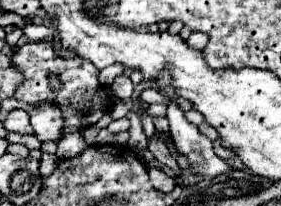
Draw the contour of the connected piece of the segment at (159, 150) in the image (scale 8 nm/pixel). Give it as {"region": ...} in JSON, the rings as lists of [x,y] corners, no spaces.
{"region":[[[156,135],[148,141],[148,149],[152,151],[152,155],[162,163],[162,165],[168,165],[176,175],[182,175],[182,169],[180,169],[180,165],[178,165],[178,161],[172,157],[172,153],[170,153],[170,149],[166,147],[166,143],[162,143]]]}

